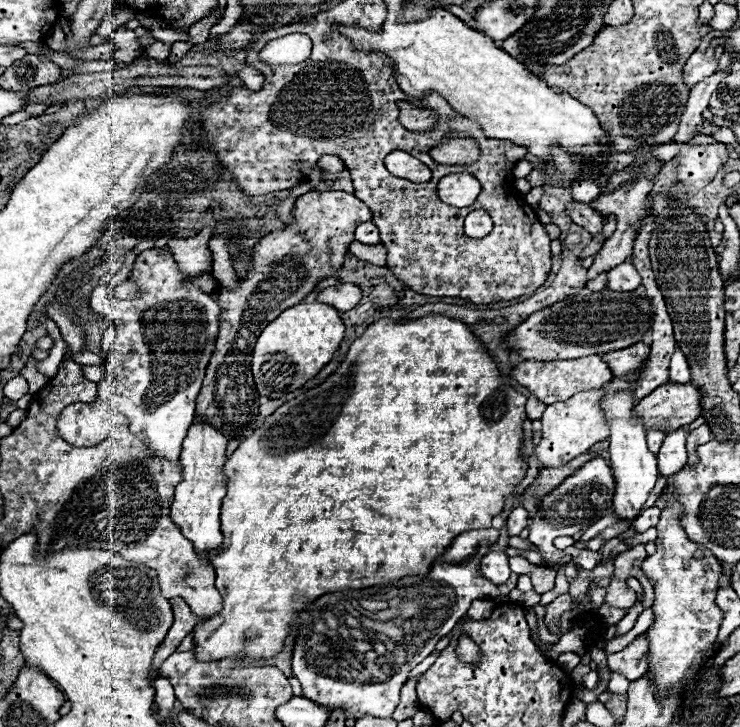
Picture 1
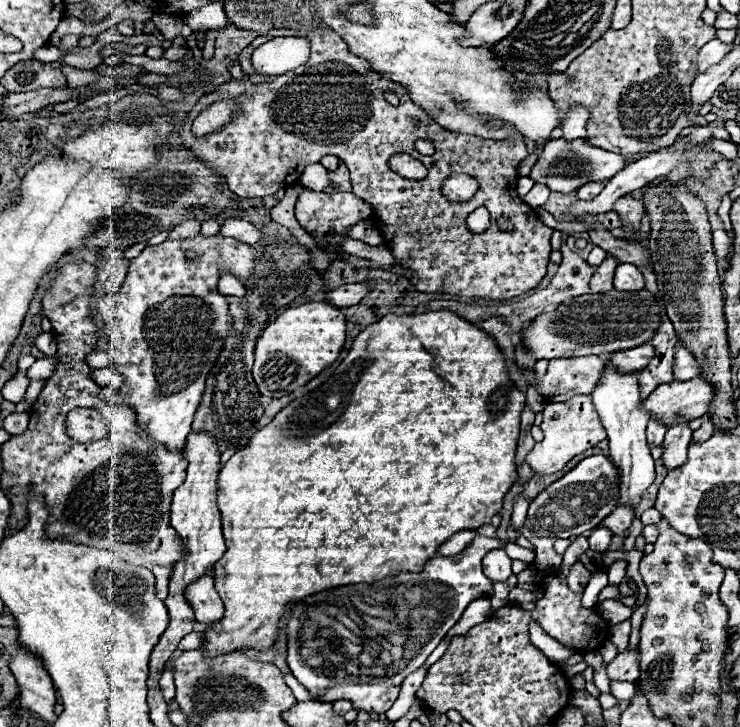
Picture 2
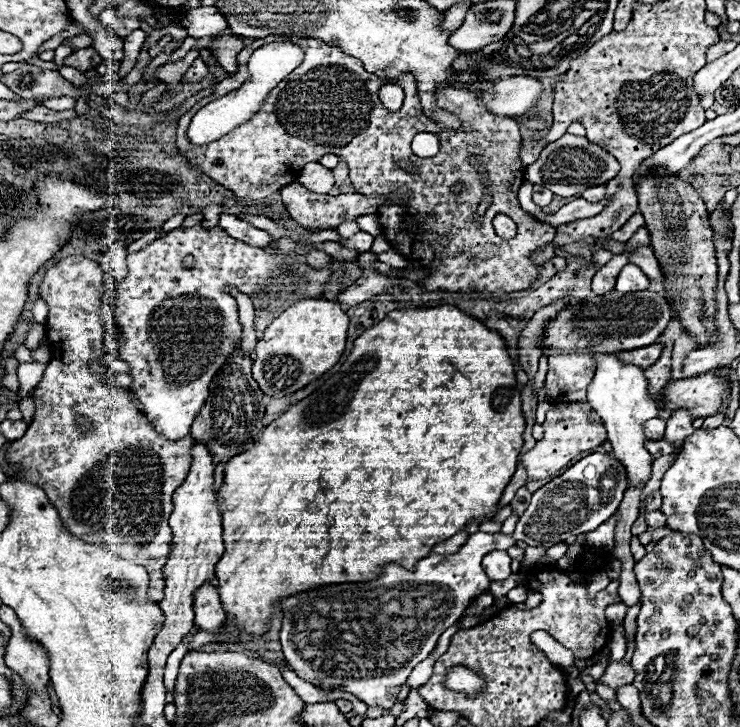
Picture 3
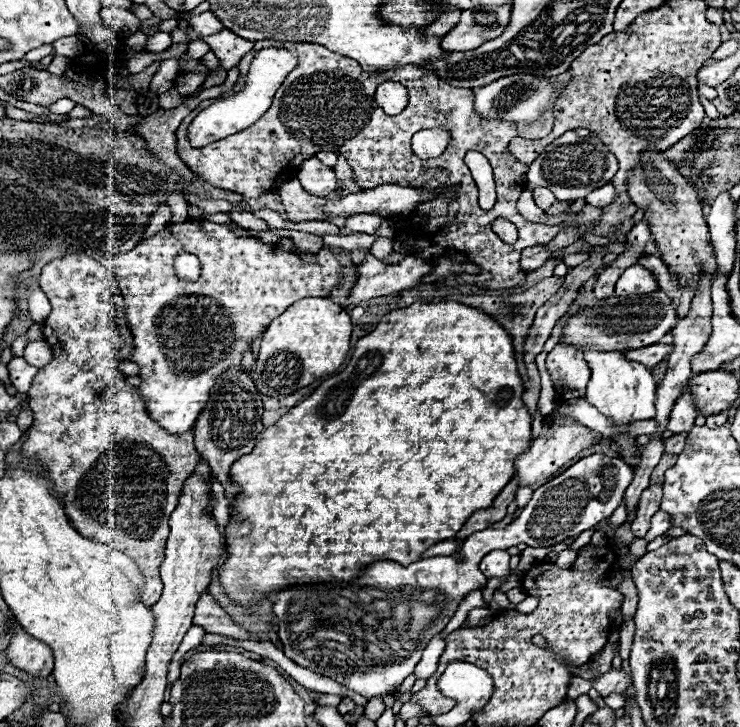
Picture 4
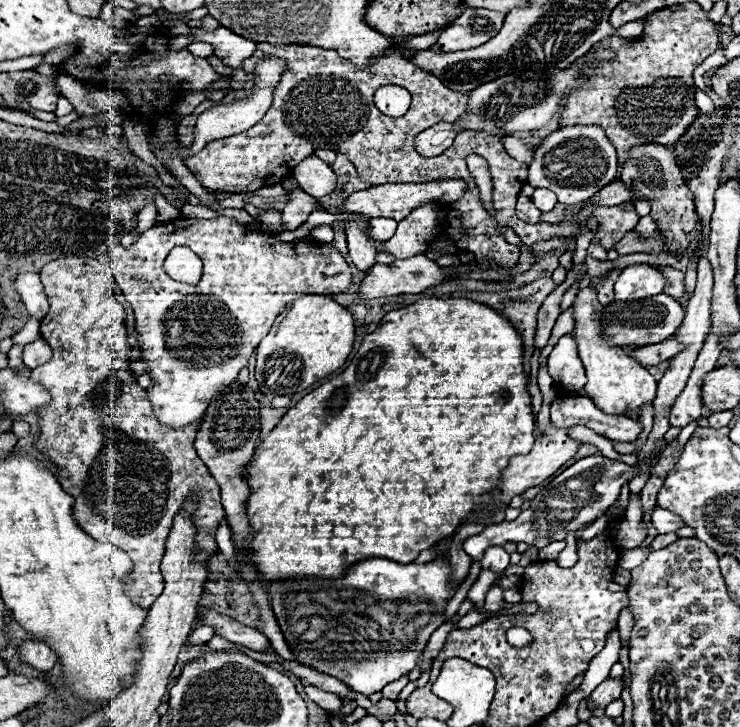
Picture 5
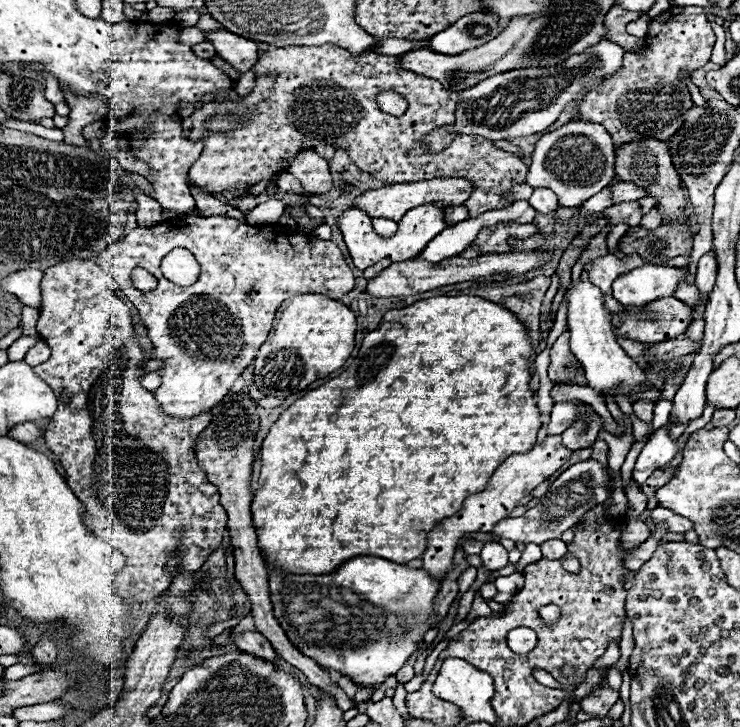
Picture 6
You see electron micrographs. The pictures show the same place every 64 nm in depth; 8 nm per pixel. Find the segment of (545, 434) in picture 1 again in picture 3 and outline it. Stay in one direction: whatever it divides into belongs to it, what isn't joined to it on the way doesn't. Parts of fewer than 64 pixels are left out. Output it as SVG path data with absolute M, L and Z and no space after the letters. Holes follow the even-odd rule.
M564 402L564 404L554 404L548 414L546 420L542 424L544 428L544 438L536 442L536 446L522 454L520 464L526 468L526 474L530 480L542 480L548 476L554 476L560 468L564 468L576 454L584 452L584 450L592 450L596 446L600 446L606 440L606 430L600 430L598 424L588 422L586 412L590 410L590 406L586 402Z

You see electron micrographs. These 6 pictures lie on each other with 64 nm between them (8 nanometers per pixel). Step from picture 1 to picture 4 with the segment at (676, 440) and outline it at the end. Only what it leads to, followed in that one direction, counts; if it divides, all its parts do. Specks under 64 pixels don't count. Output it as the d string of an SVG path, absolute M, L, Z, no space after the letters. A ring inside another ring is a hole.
M686 392L682 394L674 408L672 408L672 414L670 414L670 424L668 424L668 430L672 430L674 434L680 434L680 432L688 432L692 426L694 426L694 420L698 416L698 408L692 400L692 394Z

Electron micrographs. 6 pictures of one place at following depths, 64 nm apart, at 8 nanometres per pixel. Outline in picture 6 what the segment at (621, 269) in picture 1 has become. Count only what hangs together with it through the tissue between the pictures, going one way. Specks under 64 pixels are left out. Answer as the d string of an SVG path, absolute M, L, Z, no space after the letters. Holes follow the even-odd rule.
M644 264L626 274L620 274L614 284L614 298L624 306L642 306L650 300L672 296L680 282L688 282L688 270L676 266Z

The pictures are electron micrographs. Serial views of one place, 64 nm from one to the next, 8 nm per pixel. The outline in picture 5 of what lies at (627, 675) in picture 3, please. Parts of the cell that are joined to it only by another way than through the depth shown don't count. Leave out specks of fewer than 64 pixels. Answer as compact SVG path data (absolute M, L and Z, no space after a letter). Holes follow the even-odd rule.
M606 678L606 680L590 694L590 700L594 702L594 704L590 704L590 708L606 708L612 700L618 700L618 698L620 698L620 692L622 692L622 680Z

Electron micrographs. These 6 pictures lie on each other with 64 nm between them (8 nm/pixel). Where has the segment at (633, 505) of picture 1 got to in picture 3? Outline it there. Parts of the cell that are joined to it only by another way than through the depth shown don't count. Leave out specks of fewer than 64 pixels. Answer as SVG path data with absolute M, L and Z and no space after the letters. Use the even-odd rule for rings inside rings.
M594 354L596 374L588 386L588 404L600 414L612 442L614 456L624 464L628 474L628 486L648 482L652 458L644 448L642 424L658 416L658 406L650 396L650 386L644 376L644 368L634 364L622 364L616 354Z

